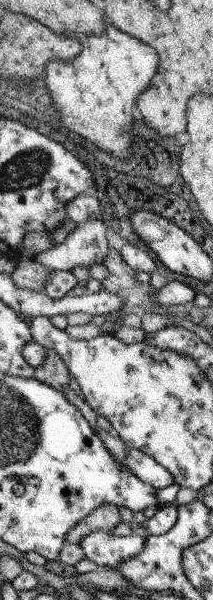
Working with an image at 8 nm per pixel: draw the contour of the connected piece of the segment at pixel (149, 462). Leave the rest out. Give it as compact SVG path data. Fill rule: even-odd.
M127 447L125 466L133 471L141 480L152 484L153 488L161 490L175 482L175 477L163 465L160 465L153 457L147 456L144 452Z

